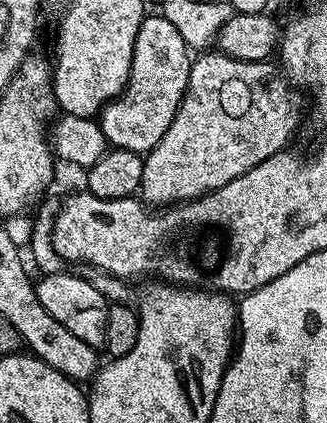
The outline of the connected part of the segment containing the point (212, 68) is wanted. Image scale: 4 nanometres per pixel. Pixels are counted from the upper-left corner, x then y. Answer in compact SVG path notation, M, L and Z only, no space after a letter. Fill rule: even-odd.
M204 52L193 57L190 80L186 84L184 99L170 124L170 128L166 128L166 136L162 136L162 140L158 140L158 144L143 155L144 167L142 168L142 184L138 191L139 197L153 208L167 208L182 202L191 202L194 198L201 198L203 194L214 192L218 188L222 188L222 184L230 184L230 180L250 172L248 164L244 164L242 158L238 158L238 152L232 146L232 142L236 140L232 136L232 132L226 132L228 134L226 138L220 132L220 126L222 126L220 118L244 116L244 112L248 110L248 104L250 104L250 96L248 96L246 84L242 80L238 84L234 80L234 74L226 72L220 66L219 52ZM226 88L228 88L228 96L230 96L228 106L224 106L220 102L220 96L224 96Z

